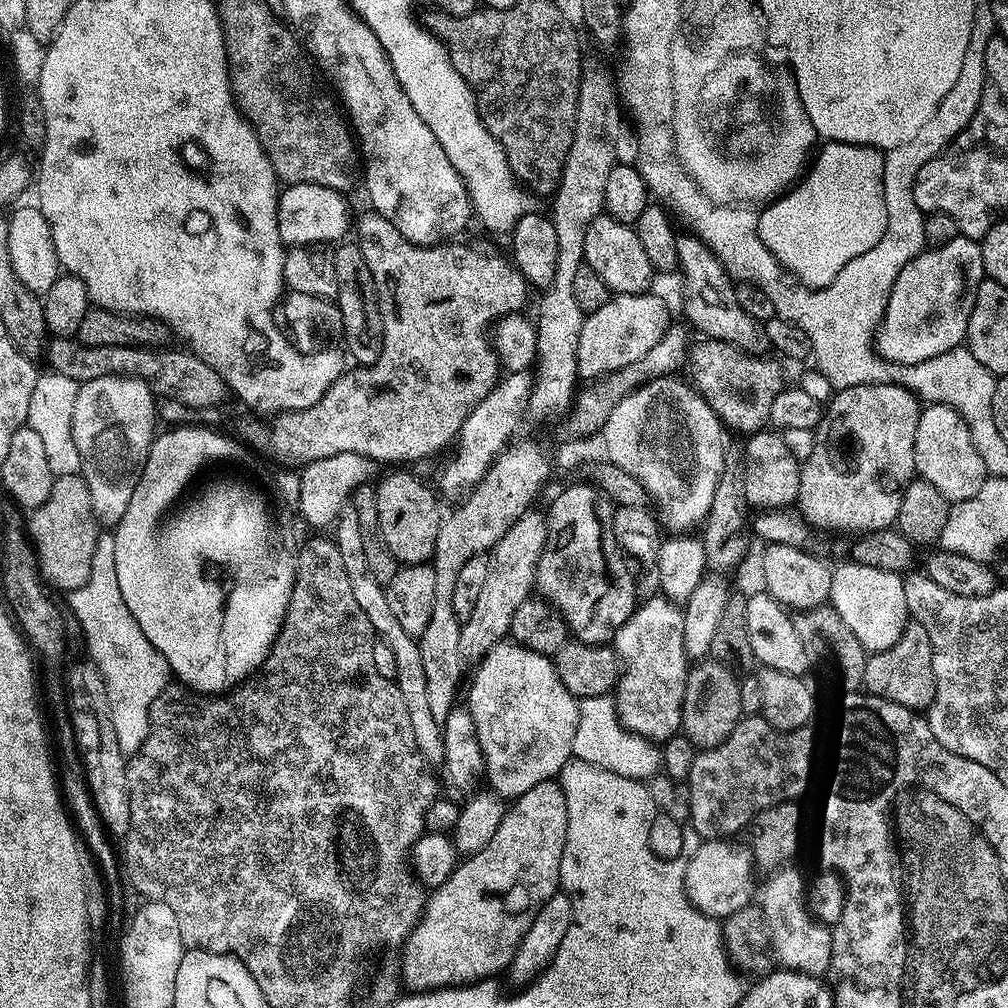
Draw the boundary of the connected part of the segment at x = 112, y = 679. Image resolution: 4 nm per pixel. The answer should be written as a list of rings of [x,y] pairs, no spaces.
[[[104,530],[97,535],[94,562],[90,566],[90,578],[86,586],[67,593],[67,597],[73,606],[75,621],[88,643],[87,655],[98,664],[99,670],[102,670],[103,699],[108,706],[108,717],[114,726],[118,746],[125,754],[137,752],[148,733],[150,702],[154,702],[154,698],[158,698],[158,694],[162,694],[162,690],[169,687],[170,669],[164,655],[152,645],[146,634],[142,634],[142,626],[138,626],[122,598],[122,589],[118,587],[118,574],[114,570],[114,538],[111,531]]]

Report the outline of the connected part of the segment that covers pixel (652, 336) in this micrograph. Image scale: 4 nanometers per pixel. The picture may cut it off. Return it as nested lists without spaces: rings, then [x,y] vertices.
[[[648,292],[638,294],[613,295],[606,306],[587,313],[578,334],[577,370],[581,377],[599,378],[609,372],[638,362],[642,354],[647,354],[666,334],[670,323],[668,308]]]

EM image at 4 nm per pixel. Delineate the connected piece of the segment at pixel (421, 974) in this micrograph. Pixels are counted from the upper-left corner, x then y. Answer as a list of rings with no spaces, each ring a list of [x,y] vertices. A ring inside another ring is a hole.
[[[555,779],[538,782],[526,794],[517,796],[505,811],[502,822],[482,851],[461,859],[456,868],[427,897],[424,912],[410,933],[402,951],[402,984],[416,994],[427,994],[449,986],[491,981],[500,971],[511,969],[512,959],[526,938],[526,930],[538,918],[538,910],[560,888],[562,850],[566,846],[566,798]]]

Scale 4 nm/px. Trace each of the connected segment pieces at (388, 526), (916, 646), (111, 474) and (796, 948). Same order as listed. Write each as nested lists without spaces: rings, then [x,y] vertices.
[[[404,470],[389,471],[392,473],[375,485],[380,537],[394,554],[397,565],[426,564],[435,554],[442,511],[435,494],[418,477],[400,471]]]
[[[909,622],[902,638],[890,646],[890,650],[882,650],[869,655],[864,671],[863,687],[873,696],[881,696],[898,706],[906,706],[913,710],[927,710],[936,701],[936,679],[934,678],[934,650],[930,642],[930,634],[926,634],[926,626]]]
[[[107,376],[94,378],[80,385],[78,399],[74,401],[74,446],[78,446],[80,455],[80,475],[84,477],[90,490],[90,506],[96,515],[96,523],[100,526],[114,526],[122,522],[122,514],[126,514],[126,506],[130,506],[130,497],[134,495],[134,486],[142,478],[142,470],[146,466],[146,458],[150,454],[152,441],[158,435],[156,428],[157,397],[138,378],[129,376]]]
[[[793,866],[773,871],[772,876],[758,888],[758,907],[768,929],[768,942],[775,963],[781,969],[801,972],[807,976],[823,977],[832,957],[832,928],[813,920],[806,907],[806,880]]]

